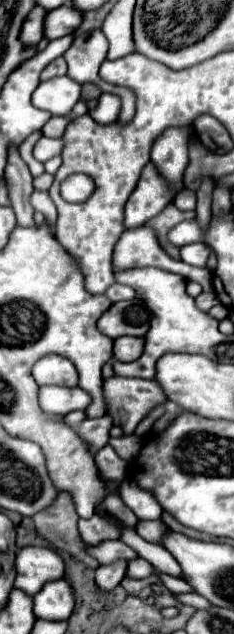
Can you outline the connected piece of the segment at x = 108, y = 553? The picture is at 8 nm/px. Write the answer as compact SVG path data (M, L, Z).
M120 539L118 541L106 541L106 543L98 545L98 547L90 547L90 553L102 565L106 565L110 561L116 561L116 559L128 559L128 561L132 561L132 559L138 557L138 553L132 547L128 547L124 541L120 541Z

